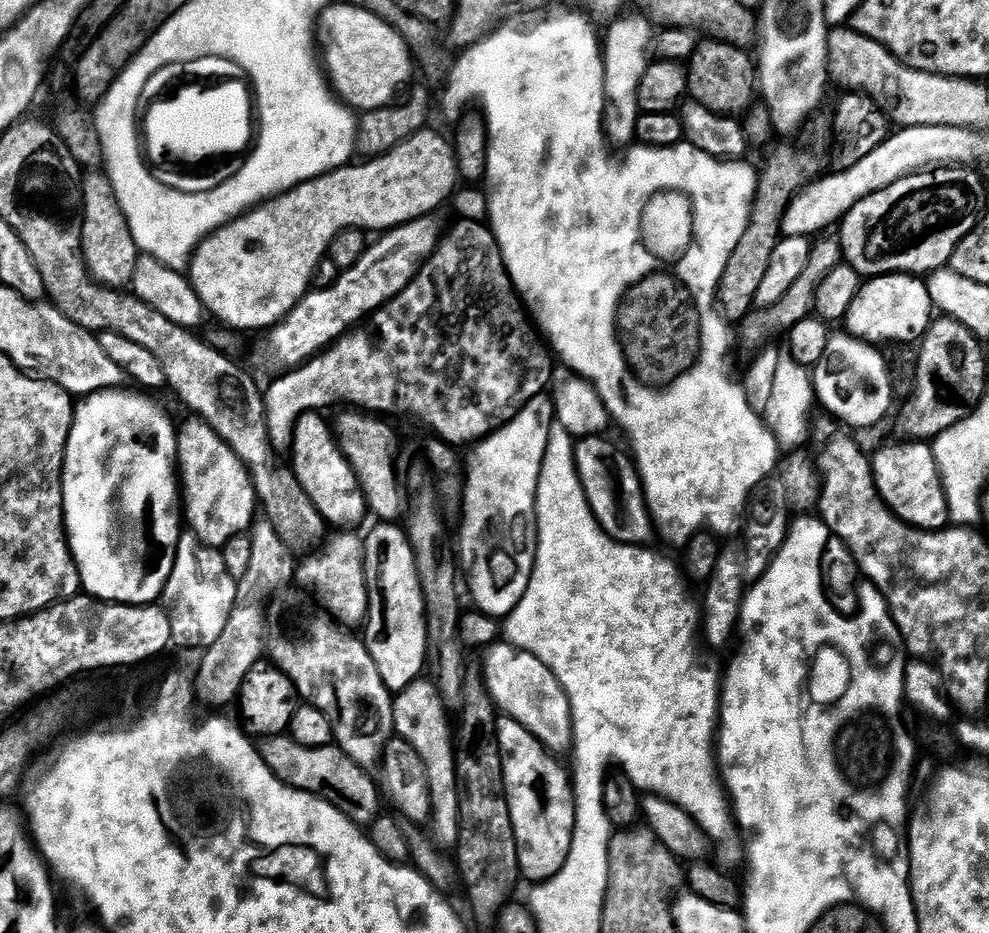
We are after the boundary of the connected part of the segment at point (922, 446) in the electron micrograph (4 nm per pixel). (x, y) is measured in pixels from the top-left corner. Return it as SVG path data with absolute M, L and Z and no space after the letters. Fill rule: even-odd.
M924 442L899 443L892 444L889 448L882 449L877 456L871 457L872 475L876 478L880 497L895 516L899 516L913 528L938 532L949 527L948 499L931 447Z

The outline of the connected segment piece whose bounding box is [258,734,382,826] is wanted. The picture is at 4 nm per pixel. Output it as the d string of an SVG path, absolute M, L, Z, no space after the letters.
M284 734L279 738L264 738L259 741L258 751L264 760L264 765L270 769L282 783L290 788L297 788L300 792L309 792L311 796L319 796L332 801L339 806L343 816L349 816L358 826L371 825L377 816L381 815L380 800L382 804L382 792L377 781L367 776L361 765L355 764L340 748L329 746L326 748L307 748L293 740L291 735Z

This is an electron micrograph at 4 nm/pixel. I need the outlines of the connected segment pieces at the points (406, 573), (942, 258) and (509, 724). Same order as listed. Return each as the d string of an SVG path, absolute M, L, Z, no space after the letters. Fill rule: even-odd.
M384 522L364 540L364 573L368 576L368 619L362 628L362 639L368 645L370 658L382 674L382 682L389 692L400 694L425 675L428 663L428 627L424 617L422 586L416 569L416 554L412 551L409 535L396 528L395 523Z
M907 175L880 191L872 193L858 201L849 212L844 215L840 222L840 233L838 238L841 242L841 251L845 263L864 278L874 276L887 276L904 274L907 268L918 270L918 278L929 276L937 270L947 267L955 250L963 241L960 228L953 226L951 230L940 236L932 236L928 242L921 237L928 230L928 200L932 202L932 194L920 192L914 194L916 188L924 190L924 186L930 184L928 178L910 180ZM930 196L930 198L928 198ZM928 198L928 200L924 200ZM886 210L896 211L896 226L902 236L911 236L913 245L900 251L886 255Z
M501 715L496 721L496 737L502 754L502 770L504 771L504 785L506 798L510 806L510 818L514 826L514 838L518 850L520 875L525 881L543 882L554 878L562 866L566 866L566 858L570 854L570 842L576 833L576 793L574 780L559 764L557 757L545 748L543 742L526 726L522 726L510 716Z

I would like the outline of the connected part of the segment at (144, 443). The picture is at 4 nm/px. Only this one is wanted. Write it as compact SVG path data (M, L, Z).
M109 390L93 393L75 405L72 429L64 455L64 526L68 534L68 545L80 571L80 583L87 595L113 604L152 606L163 597L164 584L170 578L176 561L178 542L182 535L182 512L178 507L178 432L172 429L163 412L148 400L130 396L124 390Z

